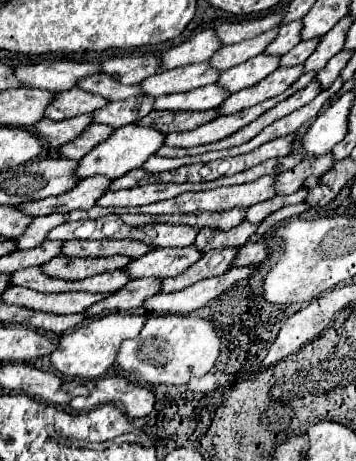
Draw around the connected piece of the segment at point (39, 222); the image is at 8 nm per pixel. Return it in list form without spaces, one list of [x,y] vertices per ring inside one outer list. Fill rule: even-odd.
[[[61,213],[35,217],[31,231],[27,231],[27,235],[19,237],[19,249],[33,249],[33,247],[41,245],[47,239],[47,233],[51,229],[55,229],[57,225],[63,225],[63,223],[67,223],[67,215],[61,215]]]

